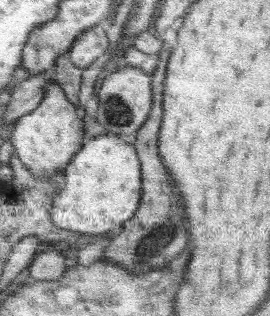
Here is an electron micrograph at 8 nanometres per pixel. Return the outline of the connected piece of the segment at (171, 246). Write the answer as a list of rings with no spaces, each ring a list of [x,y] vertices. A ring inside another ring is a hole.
[[[165,43],[163,48],[164,51],[158,55],[160,60],[158,69],[153,73],[153,109],[146,123],[143,123],[142,128],[134,135],[136,141],[133,144],[139,147],[138,158],[143,159],[143,207],[139,207],[134,217],[129,222],[125,222],[123,227],[109,238],[109,244],[103,250],[102,260],[115,263],[119,268],[127,272],[131,271],[134,275],[145,275],[155,269],[167,267],[167,263],[175,259],[187,245],[183,211],[179,205],[179,197],[173,191],[170,169],[163,160],[158,141],[165,113],[166,67],[170,58],[169,50],[166,49],[171,47]]]

